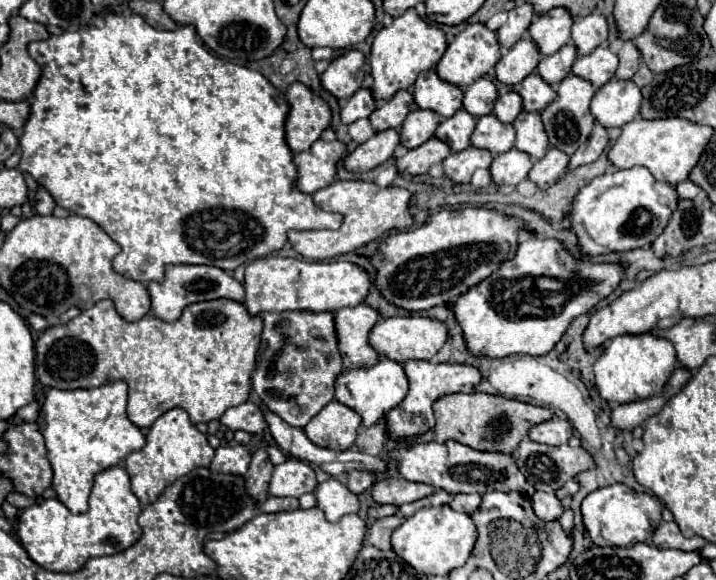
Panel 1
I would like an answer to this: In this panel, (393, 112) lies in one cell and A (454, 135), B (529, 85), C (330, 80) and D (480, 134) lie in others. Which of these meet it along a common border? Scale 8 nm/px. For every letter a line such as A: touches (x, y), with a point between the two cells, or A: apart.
A: apart
B: apart
C: apart
D: apart

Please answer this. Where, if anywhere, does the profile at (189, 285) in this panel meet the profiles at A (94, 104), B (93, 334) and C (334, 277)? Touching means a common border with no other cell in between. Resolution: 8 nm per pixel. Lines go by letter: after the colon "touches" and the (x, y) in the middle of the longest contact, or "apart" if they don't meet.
A: touches (189, 264)
B: touches (195, 302)
C: touches (244, 292)

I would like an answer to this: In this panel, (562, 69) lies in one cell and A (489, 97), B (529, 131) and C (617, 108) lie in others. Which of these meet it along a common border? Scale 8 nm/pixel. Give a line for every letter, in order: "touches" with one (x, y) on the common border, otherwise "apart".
A: apart
B: apart
C: apart

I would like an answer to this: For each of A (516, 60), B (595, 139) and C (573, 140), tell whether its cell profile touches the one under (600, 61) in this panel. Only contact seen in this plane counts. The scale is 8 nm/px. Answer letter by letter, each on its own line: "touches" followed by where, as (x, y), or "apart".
A: apart
B: apart
C: touches (584, 78)

